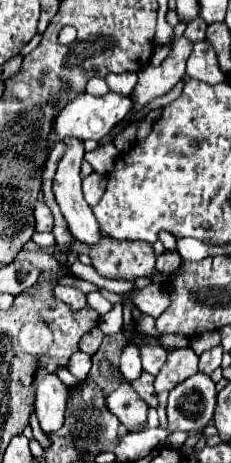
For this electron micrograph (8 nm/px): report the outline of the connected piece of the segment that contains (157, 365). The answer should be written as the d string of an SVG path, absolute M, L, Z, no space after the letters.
M142 346L142 368L152 374L158 376L158 372L162 370L162 366L166 364L168 352L164 348L158 346Z

